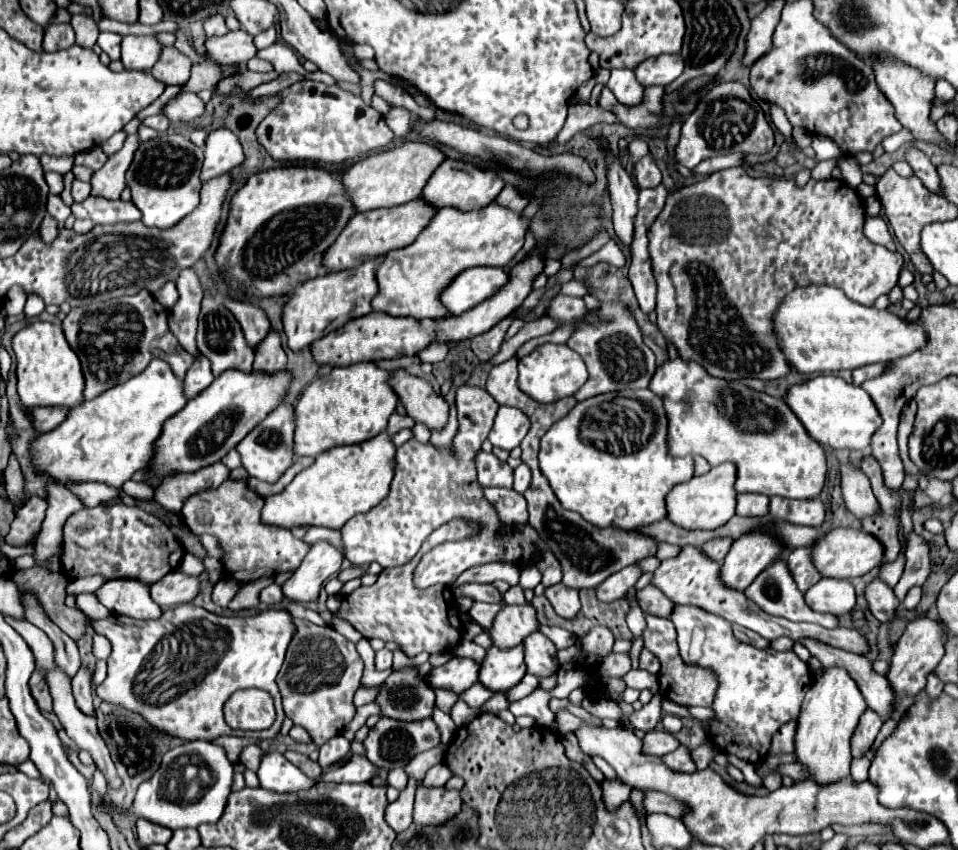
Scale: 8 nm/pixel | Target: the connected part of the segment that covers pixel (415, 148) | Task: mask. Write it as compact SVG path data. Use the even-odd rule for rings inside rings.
M406 142L400 148L372 154L358 160L354 166L342 172L342 186L356 212L368 212L374 208L390 208L416 200L432 176L432 172L444 162L444 154L426 142Z

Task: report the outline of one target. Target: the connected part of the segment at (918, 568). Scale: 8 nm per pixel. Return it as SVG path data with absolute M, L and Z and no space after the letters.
M910 534L908 538L908 548L906 548L906 566L904 572L898 580L898 584L894 586L894 594L896 598L902 602L906 592L912 586L922 586L926 576L930 574L930 556L928 556L928 544L924 542L922 536L918 534Z

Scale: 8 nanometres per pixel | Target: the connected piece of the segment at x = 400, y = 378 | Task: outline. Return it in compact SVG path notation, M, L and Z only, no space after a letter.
M394 370L392 386L414 422L424 424L430 432L442 430L448 424L448 404L426 380L410 376L404 370Z

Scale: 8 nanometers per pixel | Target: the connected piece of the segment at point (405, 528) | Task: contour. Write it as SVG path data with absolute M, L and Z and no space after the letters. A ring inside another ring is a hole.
M464 384L456 392L456 404L460 404L460 428L454 438L456 454L448 450L440 450L432 444L420 444L418 440L408 440L400 448L396 448L394 456L394 478L390 486L390 494L374 506L368 514L358 514L348 520L342 528L342 540L346 546L346 558L352 564L366 566L370 562L382 564L382 568L402 566L410 562L420 550L424 538L454 518L472 520L478 524L478 530L464 540L448 541L426 554L418 566L418 586L428 588L434 584L452 586L458 576L478 564L502 560L512 564L528 564L538 550L538 534L530 526L512 528L498 520L492 504L484 500L482 486L476 480L474 456L486 440L492 420L498 410L498 402L482 388ZM496 530L504 530L504 538L496 538Z

